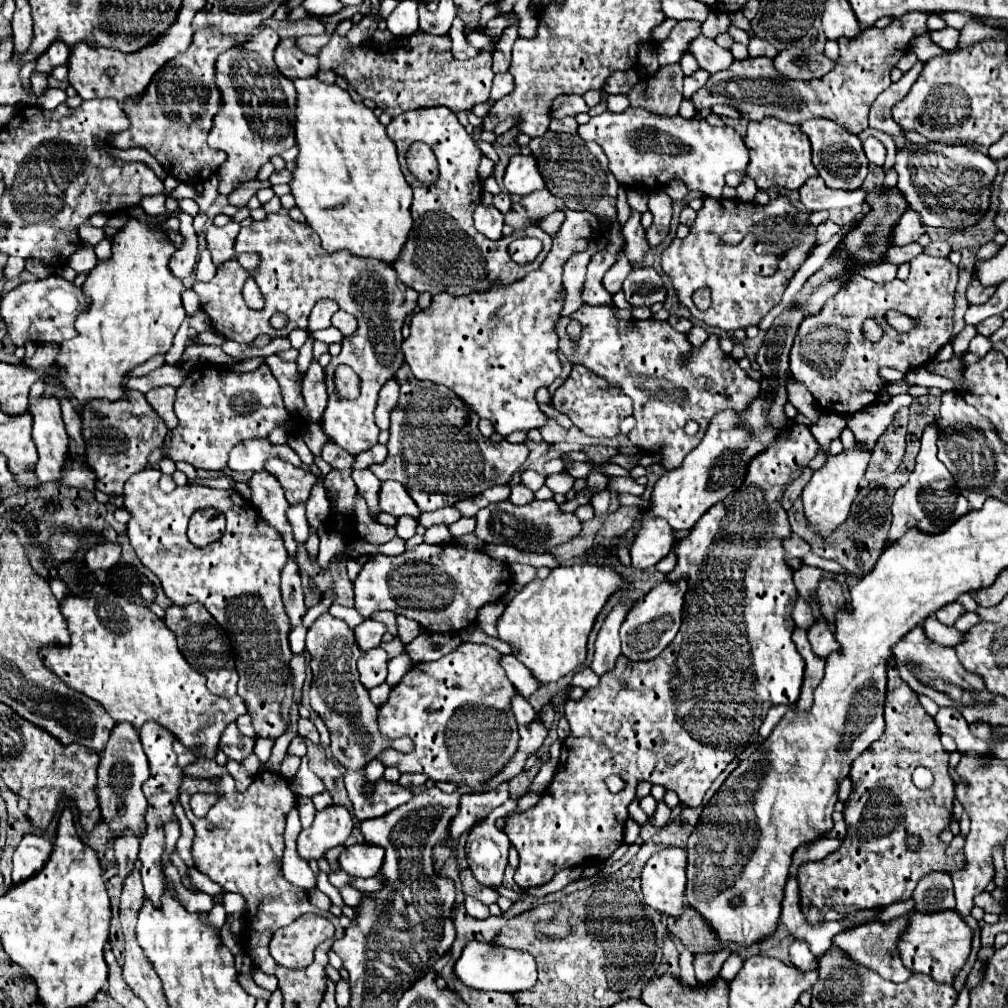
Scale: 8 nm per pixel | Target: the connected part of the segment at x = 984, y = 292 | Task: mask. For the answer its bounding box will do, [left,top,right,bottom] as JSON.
[967,274,997,304]

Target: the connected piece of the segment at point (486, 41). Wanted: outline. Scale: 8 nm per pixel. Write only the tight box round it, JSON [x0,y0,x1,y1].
[467,32,499,48]

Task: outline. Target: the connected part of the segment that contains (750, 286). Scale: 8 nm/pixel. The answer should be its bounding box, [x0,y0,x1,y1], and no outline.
[661,194,815,332]

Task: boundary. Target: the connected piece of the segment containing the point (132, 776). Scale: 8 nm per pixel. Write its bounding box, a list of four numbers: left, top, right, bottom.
[97,722,149,838]

